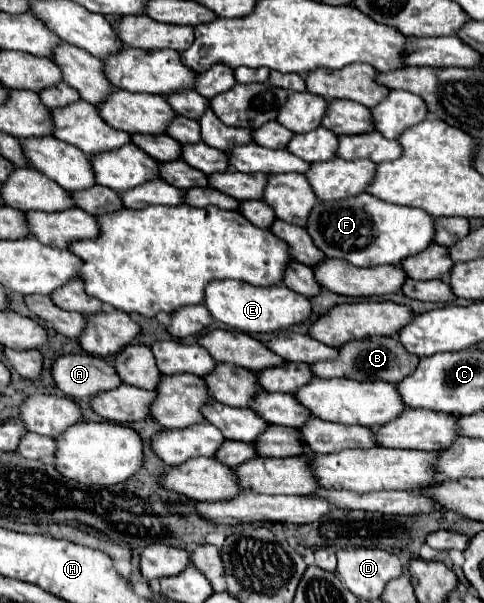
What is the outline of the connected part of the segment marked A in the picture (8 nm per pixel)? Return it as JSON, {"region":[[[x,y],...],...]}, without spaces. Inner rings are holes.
{"region":[[[92,354],[60,356],[52,364],[52,380],[72,400],[88,400],[92,392],[104,392],[120,384],[114,366]]]}

